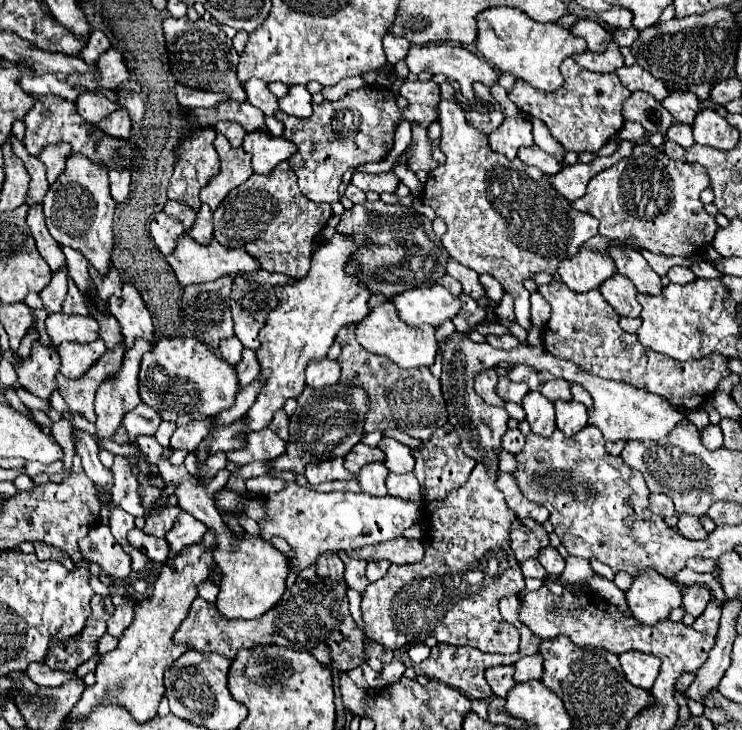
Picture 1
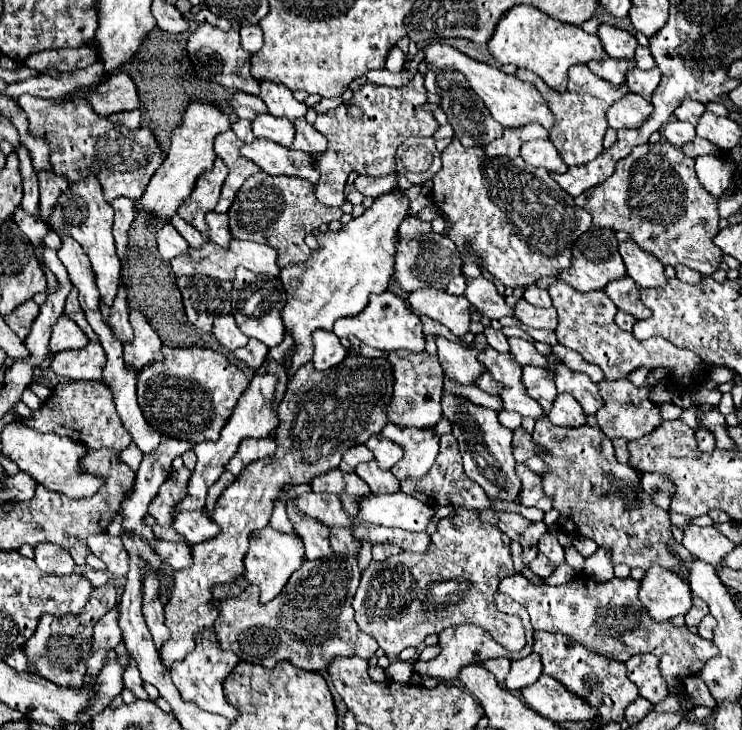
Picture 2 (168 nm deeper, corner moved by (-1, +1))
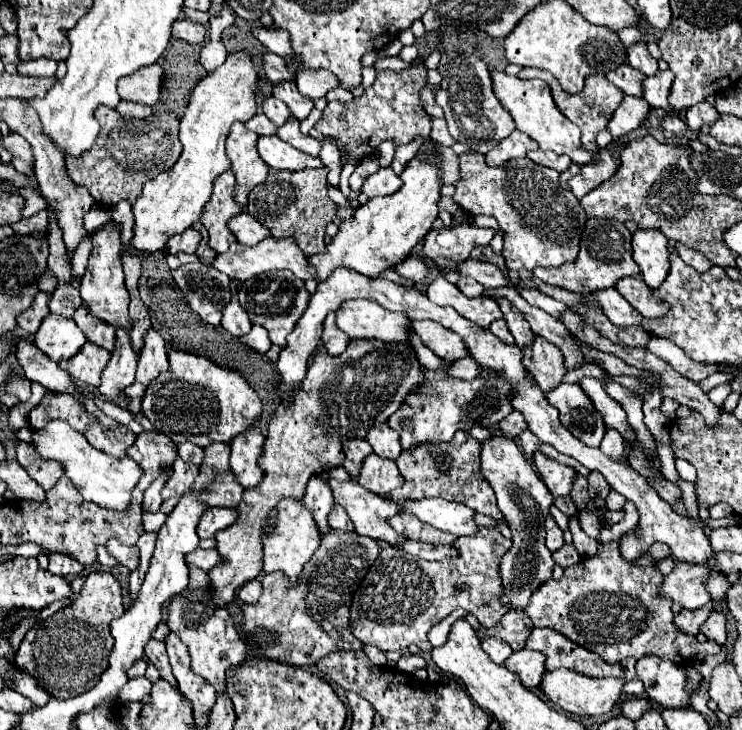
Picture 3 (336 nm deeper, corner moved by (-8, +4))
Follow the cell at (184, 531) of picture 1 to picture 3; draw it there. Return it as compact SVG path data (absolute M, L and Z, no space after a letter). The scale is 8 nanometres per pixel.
M214 507L202 513L202 519L198 521L198 537L200 539L212 539L216 531L230 527L236 521L236 511L234 509L224 509L224 507Z

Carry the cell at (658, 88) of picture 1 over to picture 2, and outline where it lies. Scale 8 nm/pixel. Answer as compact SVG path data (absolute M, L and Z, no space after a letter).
M633 68L627 72L627 86L629 86L629 92L633 94L639 94L643 96L645 100L651 100L657 84L661 80L661 72L659 68L651 68L651 70L639 70L639 68Z

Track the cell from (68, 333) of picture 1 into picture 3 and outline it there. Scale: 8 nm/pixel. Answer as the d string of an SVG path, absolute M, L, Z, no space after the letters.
M52 313L42 321L34 335L34 345L54 361L70 359L82 349L84 343L86 337L72 319Z

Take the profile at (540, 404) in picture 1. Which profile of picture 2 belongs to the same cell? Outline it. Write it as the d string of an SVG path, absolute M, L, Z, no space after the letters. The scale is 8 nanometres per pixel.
M523 366L523 384L527 386L531 398L535 398L547 414L557 394L557 388L553 382L553 370L547 366Z

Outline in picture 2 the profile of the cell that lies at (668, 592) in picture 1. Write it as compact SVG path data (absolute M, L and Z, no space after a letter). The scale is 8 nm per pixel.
M651 566L641 580L639 600L655 622L665 622L677 614L687 614L691 608L691 590L677 572Z

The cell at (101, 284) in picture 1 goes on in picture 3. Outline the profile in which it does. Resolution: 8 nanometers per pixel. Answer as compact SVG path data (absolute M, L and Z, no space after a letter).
M116 329L116 345L106 369L102 371L102 385L98 387L106 399L114 399L134 381L136 357L138 355L134 355L134 349L130 347L128 331Z

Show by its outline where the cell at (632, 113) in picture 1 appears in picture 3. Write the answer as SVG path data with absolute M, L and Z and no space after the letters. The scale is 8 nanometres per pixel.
M626 95L622 99L622 103L618 105L618 109L614 111L614 117L608 123L608 131L616 139L616 137L640 127L646 121L648 113L650 113L650 105L644 99Z

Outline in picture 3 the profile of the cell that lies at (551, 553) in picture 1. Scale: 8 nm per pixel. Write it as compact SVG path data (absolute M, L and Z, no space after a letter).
M552 517L546 519L546 547L550 551L556 551L564 545L564 537L562 537L562 529L556 525L556 521Z

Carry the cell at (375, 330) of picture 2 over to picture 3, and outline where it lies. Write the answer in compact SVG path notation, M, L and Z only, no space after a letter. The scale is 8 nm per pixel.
M350 299L336 311L338 327L350 339L378 339L384 343L408 343L412 321L408 315L386 311L374 299Z

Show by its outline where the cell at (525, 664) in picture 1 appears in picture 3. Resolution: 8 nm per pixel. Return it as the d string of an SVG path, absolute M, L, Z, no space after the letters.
M522 649L522 651L512 653L504 665L508 671L518 675L520 683L526 689L536 689L540 685L544 671L546 671L544 669L544 655L538 651L530 651L530 649Z

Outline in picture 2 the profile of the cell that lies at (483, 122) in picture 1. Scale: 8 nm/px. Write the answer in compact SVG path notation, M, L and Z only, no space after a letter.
M437 72L437 86L441 88L441 110L447 114L449 124L453 126L453 136L463 146L487 146L487 142L493 142L503 134L503 126L491 118L489 108L483 104L483 100L469 88L469 82L461 72Z

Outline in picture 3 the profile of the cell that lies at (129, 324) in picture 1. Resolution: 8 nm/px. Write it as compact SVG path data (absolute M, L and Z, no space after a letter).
M156 329L146 331L146 339L138 357L138 371L136 381L124 389L128 397L142 397L146 387L158 373L168 369L168 355L166 355L166 343L162 335Z

